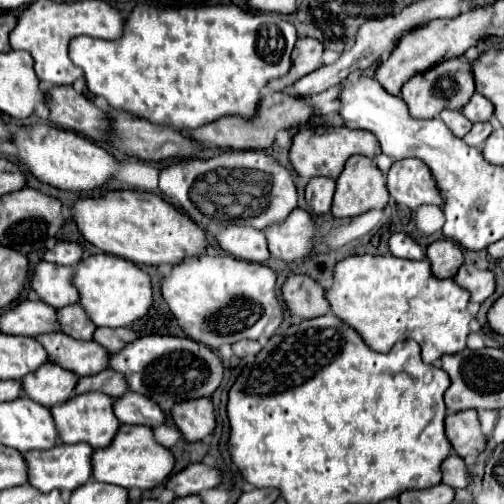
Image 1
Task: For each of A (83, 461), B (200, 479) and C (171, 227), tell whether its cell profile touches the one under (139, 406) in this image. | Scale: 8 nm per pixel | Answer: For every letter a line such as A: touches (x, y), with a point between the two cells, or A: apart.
A: apart
B: apart
C: apart

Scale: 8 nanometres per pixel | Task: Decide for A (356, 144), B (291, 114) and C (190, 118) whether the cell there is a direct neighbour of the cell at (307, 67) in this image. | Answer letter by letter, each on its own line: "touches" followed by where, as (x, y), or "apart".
A: apart
B: touches (277, 91)
C: touches (290, 66)

